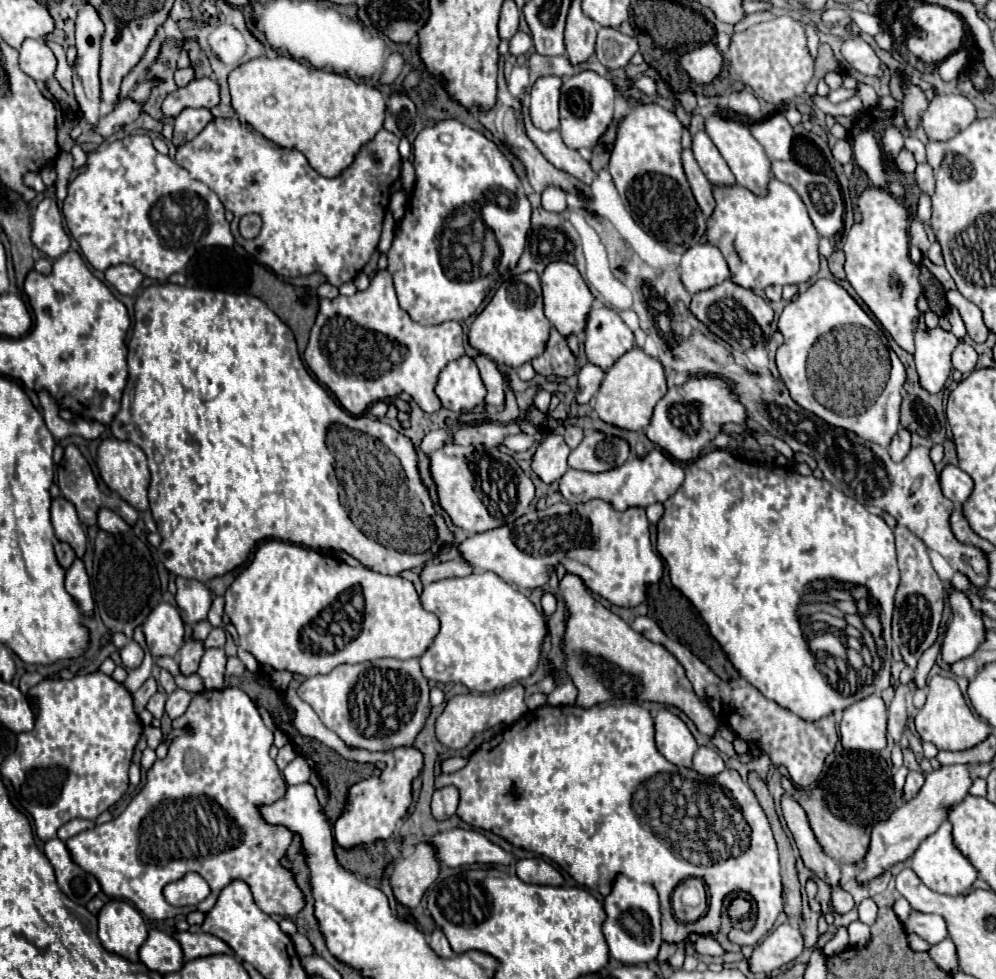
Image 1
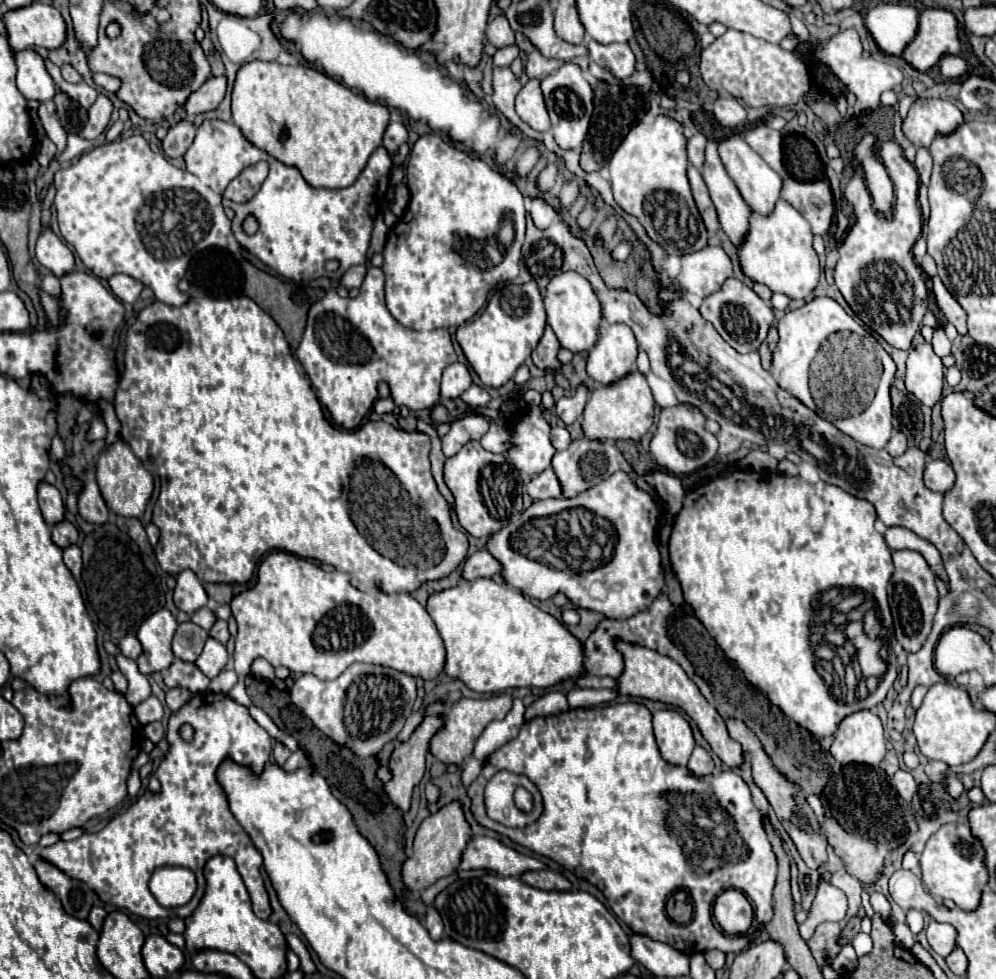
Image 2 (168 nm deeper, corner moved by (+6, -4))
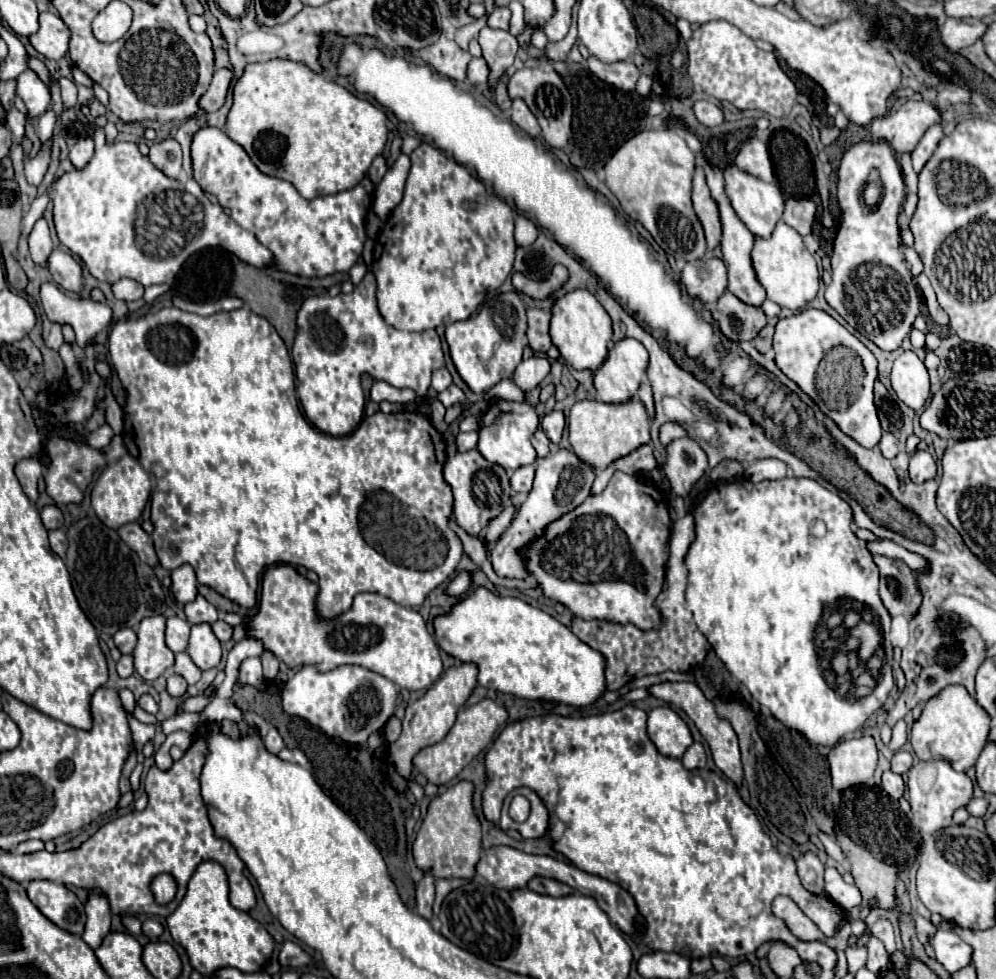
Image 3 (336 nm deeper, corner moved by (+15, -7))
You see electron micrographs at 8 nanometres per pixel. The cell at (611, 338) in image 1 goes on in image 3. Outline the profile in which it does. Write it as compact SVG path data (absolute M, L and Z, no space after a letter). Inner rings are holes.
M621 339L613 343L601 367L593 371L597 399L605 403L621 403L635 397L647 359L647 351L637 339Z

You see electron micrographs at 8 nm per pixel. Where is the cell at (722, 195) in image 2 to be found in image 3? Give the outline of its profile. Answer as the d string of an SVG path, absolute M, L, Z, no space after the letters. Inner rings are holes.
M705 165L705 177L707 177L707 185L709 191L719 207L719 219L721 219L721 227L723 227L723 237L721 237L721 251L723 251L723 261L727 265L727 273L729 273L729 291L739 297L743 303L749 305L761 305L765 301L765 289L761 287L761 283L755 277L753 265L751 265L751 249L753 249L753 233L745 227L745 223L741 223L741 219L737 219L737 213L733 211L725 189L723 189L723 171L715 165Z

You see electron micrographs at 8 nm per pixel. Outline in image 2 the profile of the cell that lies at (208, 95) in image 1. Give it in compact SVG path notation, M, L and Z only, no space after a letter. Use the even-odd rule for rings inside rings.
M214 76L186 102L186 114L192 118L202 112L214 110L226 96L226 76Z

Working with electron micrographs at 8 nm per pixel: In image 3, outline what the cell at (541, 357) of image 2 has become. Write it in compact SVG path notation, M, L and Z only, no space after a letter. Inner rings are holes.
M529 309L527 317L529 317L529 329L527 329L529 347L535 353L547 353L551 347L551 337L549 337L551 313L545 313L539 309Z

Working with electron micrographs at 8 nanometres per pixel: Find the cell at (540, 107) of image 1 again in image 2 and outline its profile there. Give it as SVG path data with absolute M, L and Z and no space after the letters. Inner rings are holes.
M536 78L528 80L522 86L522 90L518 92L516 112L534 130L538 130L538 132L550 130L550 118L548 118L544 100L542 100L542 90L538 88L538 80Z

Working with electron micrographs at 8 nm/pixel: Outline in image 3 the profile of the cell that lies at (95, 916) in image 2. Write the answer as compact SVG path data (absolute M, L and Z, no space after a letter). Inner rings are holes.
M93 895L85 905L85 915L87 915L87 923L81 937L91 949L97 949L103 937L111 929L111 911L107 899Z

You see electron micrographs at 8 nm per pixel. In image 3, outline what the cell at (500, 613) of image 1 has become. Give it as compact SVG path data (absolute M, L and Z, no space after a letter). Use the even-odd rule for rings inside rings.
M475 587L465 599L459 599L447 613L433 619L437 645L461 663L475 663L479 669L477 685L511 693L523 699L547 699L567 705L589 705L605 691L605 659L599 651L579 641L563 623L545 611L527 605L517 597L501 597L487 587Z

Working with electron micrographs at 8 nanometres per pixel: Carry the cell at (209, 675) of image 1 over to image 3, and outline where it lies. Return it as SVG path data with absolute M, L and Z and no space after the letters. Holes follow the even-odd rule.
M207 623L191 627L191 639L189 639L187 653L191 655L193 663L201 671L209 671L209 669L219 665L219 661L221 661L221 643L213 635L213 631Z

